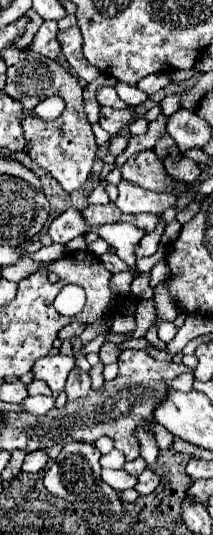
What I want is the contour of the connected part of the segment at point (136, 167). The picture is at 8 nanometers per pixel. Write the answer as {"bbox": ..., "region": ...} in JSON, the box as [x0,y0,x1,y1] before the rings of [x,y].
{"bbox":[122,151,174,193],"region":[[[140,151],[122,165],[122,179],[158,193],[174,193],[174,181],[166,175],[162,159],[154,151]]]}

